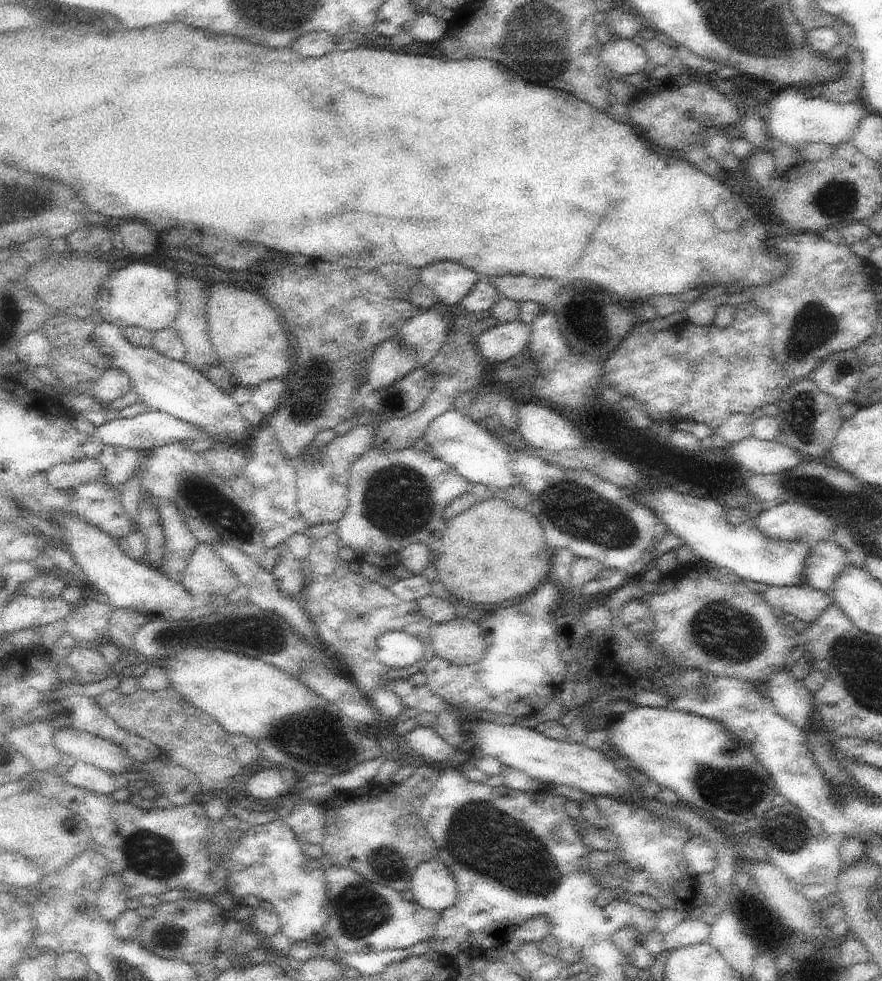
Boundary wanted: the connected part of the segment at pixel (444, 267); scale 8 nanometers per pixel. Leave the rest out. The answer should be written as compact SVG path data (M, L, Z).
M436 261L422 268L421 281L438 295L442 306L458 306L474 288L480 273L452 261Z

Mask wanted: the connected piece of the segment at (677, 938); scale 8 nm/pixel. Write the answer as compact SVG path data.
M689 918L680 922L669 933L664 934L664 948L672 952L678 947L694 946L706 943L709 939L710 927L701 918Z

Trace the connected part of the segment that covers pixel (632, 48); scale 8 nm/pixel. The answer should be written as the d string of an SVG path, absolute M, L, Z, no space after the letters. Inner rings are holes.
M613 36L603 44L601 57L610 73L617 72L622 76L630 76L643 72L650 57L644 47L636 45L632 39Z

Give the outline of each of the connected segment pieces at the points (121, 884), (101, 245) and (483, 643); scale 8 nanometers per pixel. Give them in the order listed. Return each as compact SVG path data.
M112 872L107 874L102 890L97 898L97 907L108 922L115 923L126 910L128 885L122 877Z
M96 225L75 230L67 240L74 252L101 258L102 254L112 250L112 235L108 228Z
M468 618L432 624L431 641L438 656L453 665L473 665L482 662L489 642L481 626Z

